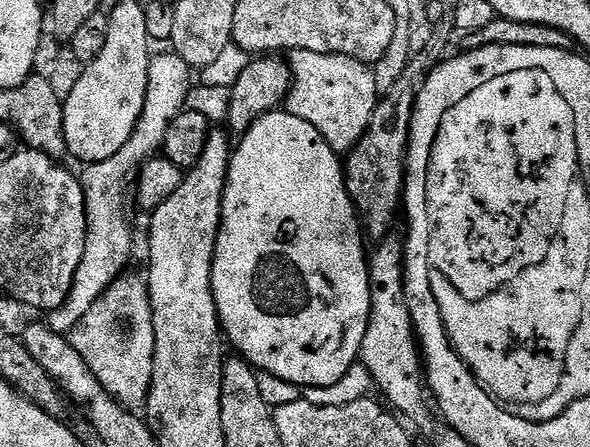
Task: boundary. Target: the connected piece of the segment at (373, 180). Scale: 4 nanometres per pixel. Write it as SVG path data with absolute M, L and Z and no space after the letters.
M423 47L412 55L405 74L393 86L391 92L379 97L379 105L373 110L371 124L367 132L357 142L352 152L345 156L345 175L347 188L351 191L351 201L359 213L361 227L366 239L378 242L387 239L392 231L391 223L395 215L400 215L405 183L405 165L407 163L407 143L411 133L411 123L415 113L415 103L419 97L419 86L427 80L431 69L440 64L435 61L435 48L426 52Z

